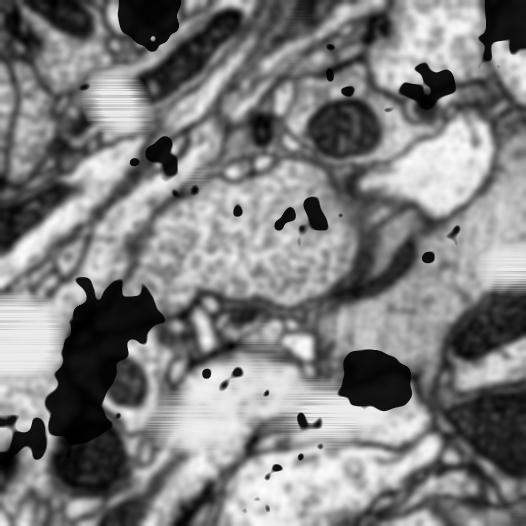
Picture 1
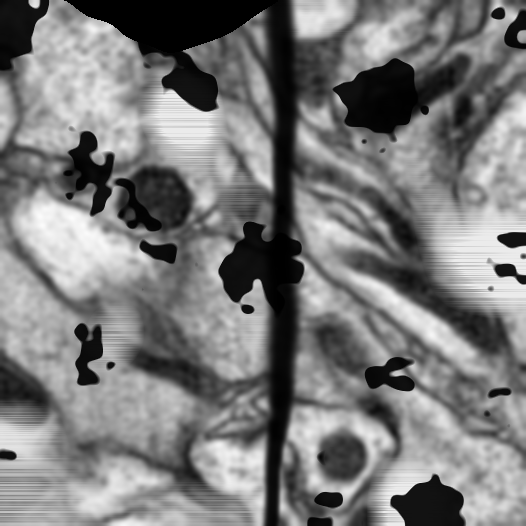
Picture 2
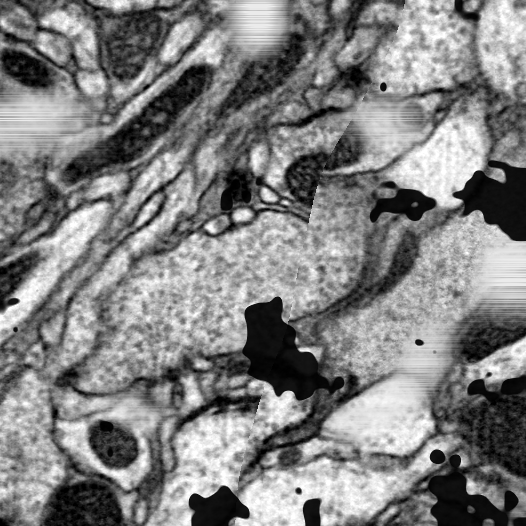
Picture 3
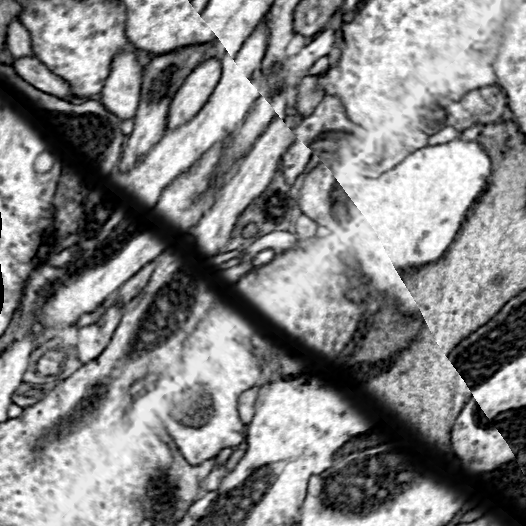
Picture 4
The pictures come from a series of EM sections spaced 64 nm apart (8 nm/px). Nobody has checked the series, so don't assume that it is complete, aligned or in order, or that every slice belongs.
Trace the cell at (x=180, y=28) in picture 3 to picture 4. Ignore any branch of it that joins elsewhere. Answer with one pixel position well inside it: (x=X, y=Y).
(x=196, y=91)

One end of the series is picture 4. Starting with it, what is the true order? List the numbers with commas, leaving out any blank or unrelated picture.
4, 2, 1, 3

